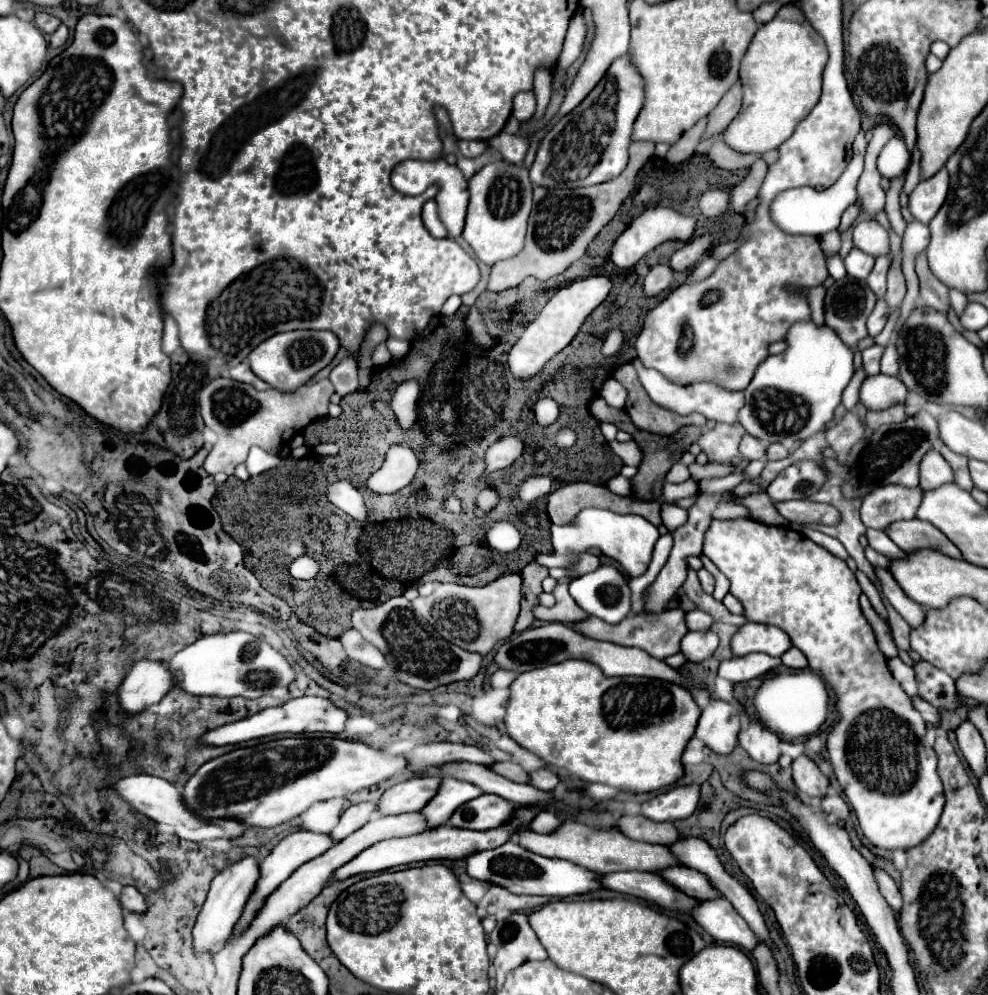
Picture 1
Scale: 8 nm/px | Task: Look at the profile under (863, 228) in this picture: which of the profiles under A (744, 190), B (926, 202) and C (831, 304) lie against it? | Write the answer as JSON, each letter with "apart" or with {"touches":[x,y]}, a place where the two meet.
{"A":"apart","B":"apart","C":"apart"}

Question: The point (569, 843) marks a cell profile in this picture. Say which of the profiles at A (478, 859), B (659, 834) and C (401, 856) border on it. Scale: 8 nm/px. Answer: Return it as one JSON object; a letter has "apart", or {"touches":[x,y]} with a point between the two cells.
{"A":{"touches":[556,858]},"B":{"touches":[640,840]},"C":{"touches":[518,830]}}

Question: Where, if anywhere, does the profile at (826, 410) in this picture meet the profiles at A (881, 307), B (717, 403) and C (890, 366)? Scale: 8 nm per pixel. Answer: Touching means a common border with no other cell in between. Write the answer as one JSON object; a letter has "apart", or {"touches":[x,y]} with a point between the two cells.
{"A":"apart","B":{"touches":[741,407]},"C":"apart"}

